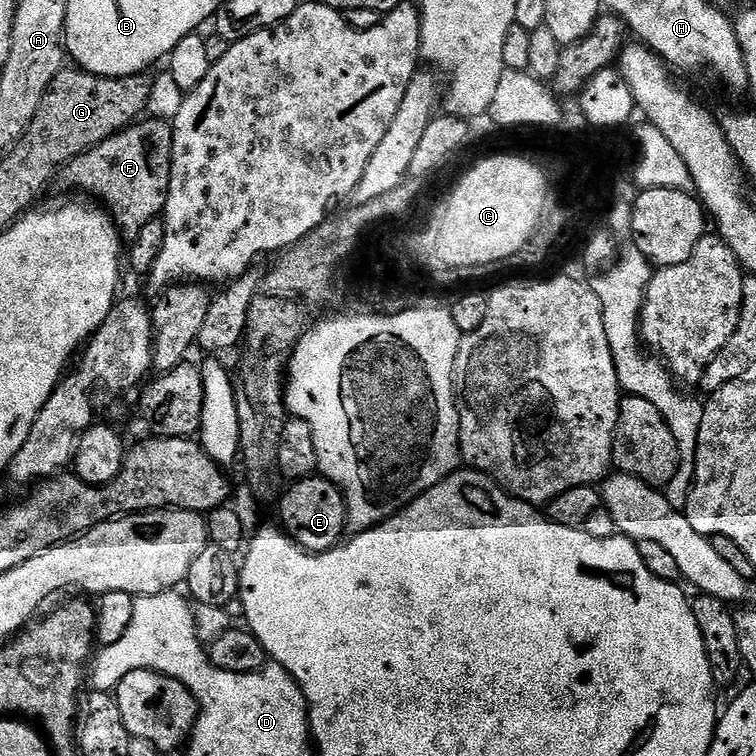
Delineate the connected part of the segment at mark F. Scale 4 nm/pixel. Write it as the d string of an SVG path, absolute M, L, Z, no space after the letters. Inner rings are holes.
M141 119L123 132L117 132L109 140L74 157L62 169L62 177L70 187L88 196L104 199L103 207L115 220L121 237L128 242L142 234L142 226L146 226L146 222L157 219L163 213L170 190L172 126L167 119L148 119Z

